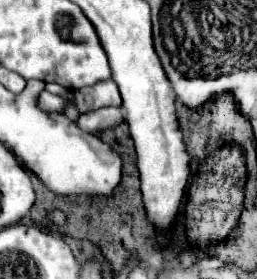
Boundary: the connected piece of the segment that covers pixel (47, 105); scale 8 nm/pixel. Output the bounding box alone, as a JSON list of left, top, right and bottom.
[40,90,66,114]

